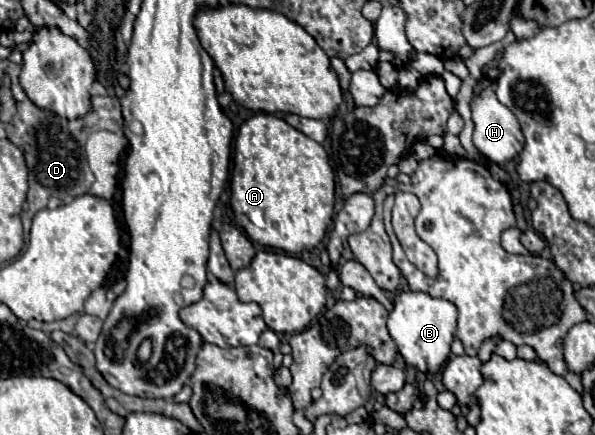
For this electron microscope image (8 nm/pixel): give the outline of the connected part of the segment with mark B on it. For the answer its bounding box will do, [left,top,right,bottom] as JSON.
[388,291,458,373]

